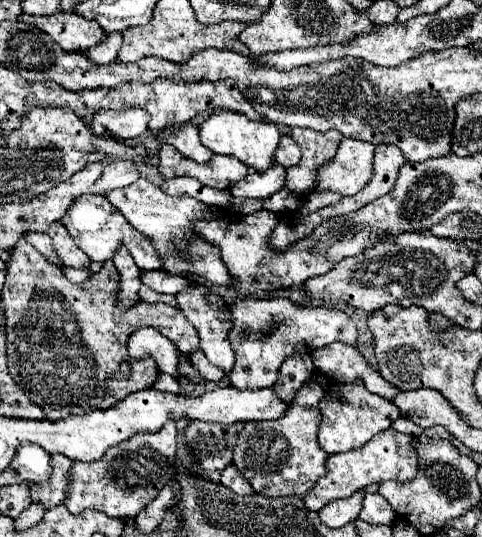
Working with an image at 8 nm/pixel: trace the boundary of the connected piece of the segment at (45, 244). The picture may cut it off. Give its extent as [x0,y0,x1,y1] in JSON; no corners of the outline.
[30,232,62,266]

